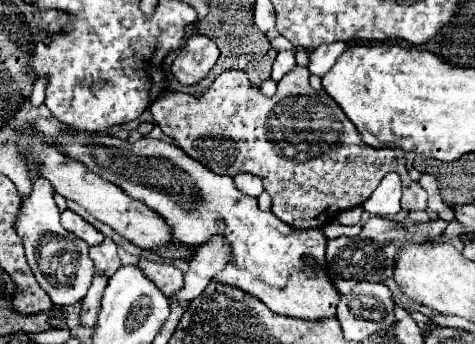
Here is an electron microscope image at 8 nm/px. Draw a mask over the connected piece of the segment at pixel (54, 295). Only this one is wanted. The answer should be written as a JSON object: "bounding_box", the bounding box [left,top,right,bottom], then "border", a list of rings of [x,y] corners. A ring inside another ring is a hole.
{"bounding_box":[16,180,94,306],"border":[[[34,180],[32,194],[22,202],[22,210],[16,222],[18,236],[24,242],[26,262],[38,282],[38,286],[50,296],[54,306],[72,306],[80,302],[94,278],[94,264],[88,256],[88,244],[70,236],[60,224],[60,212],[52,200],[52,186],[48,180]]]}

